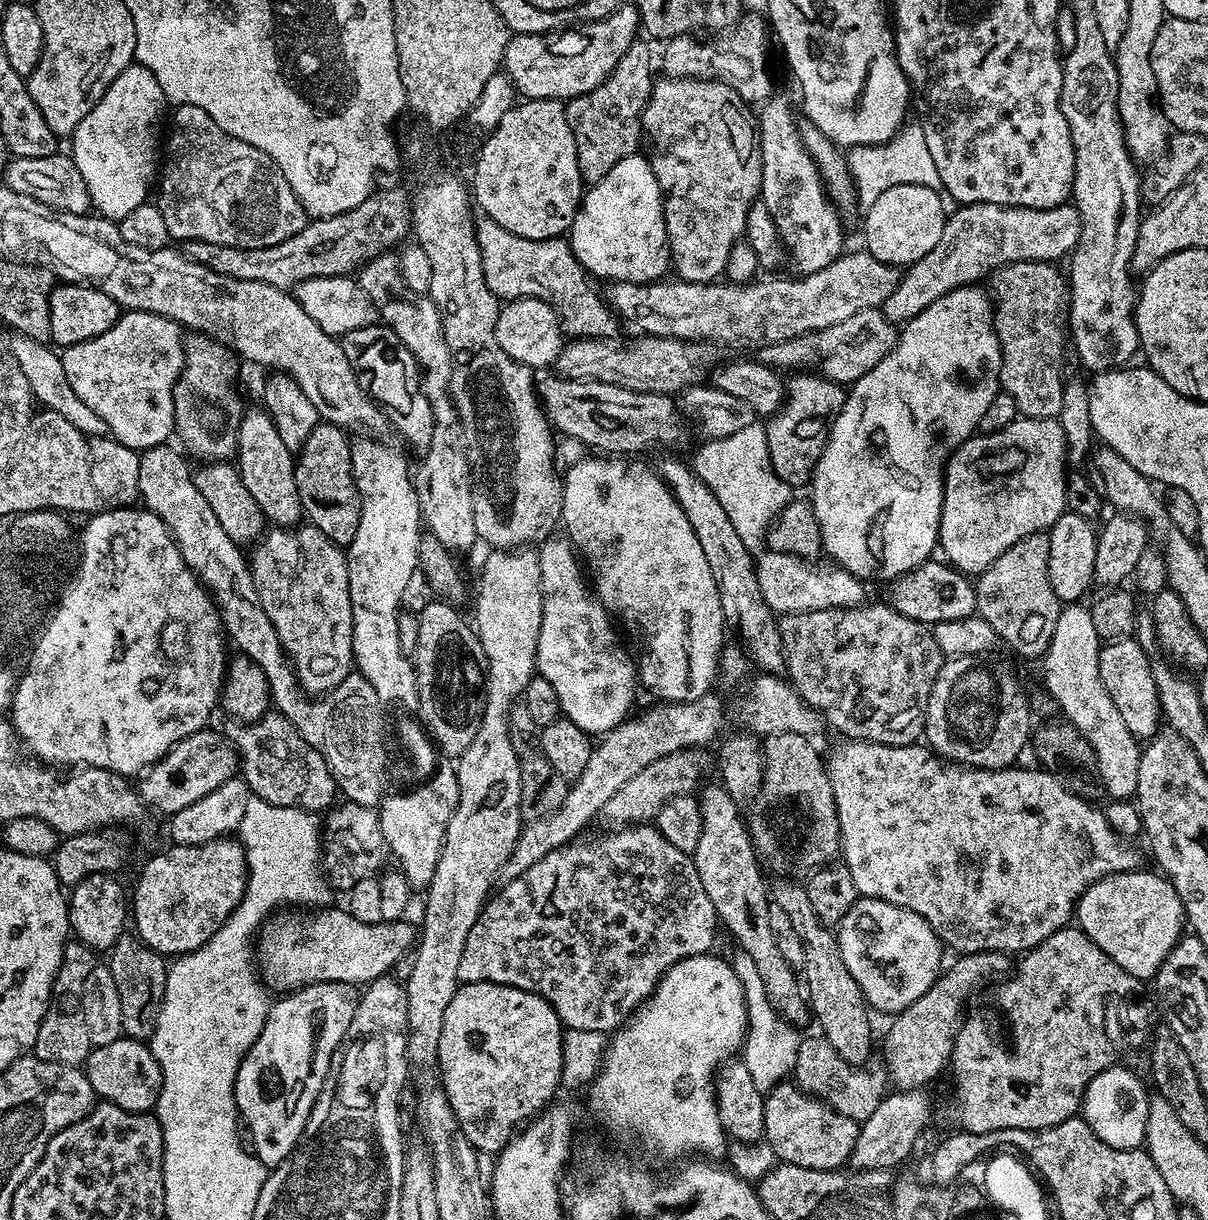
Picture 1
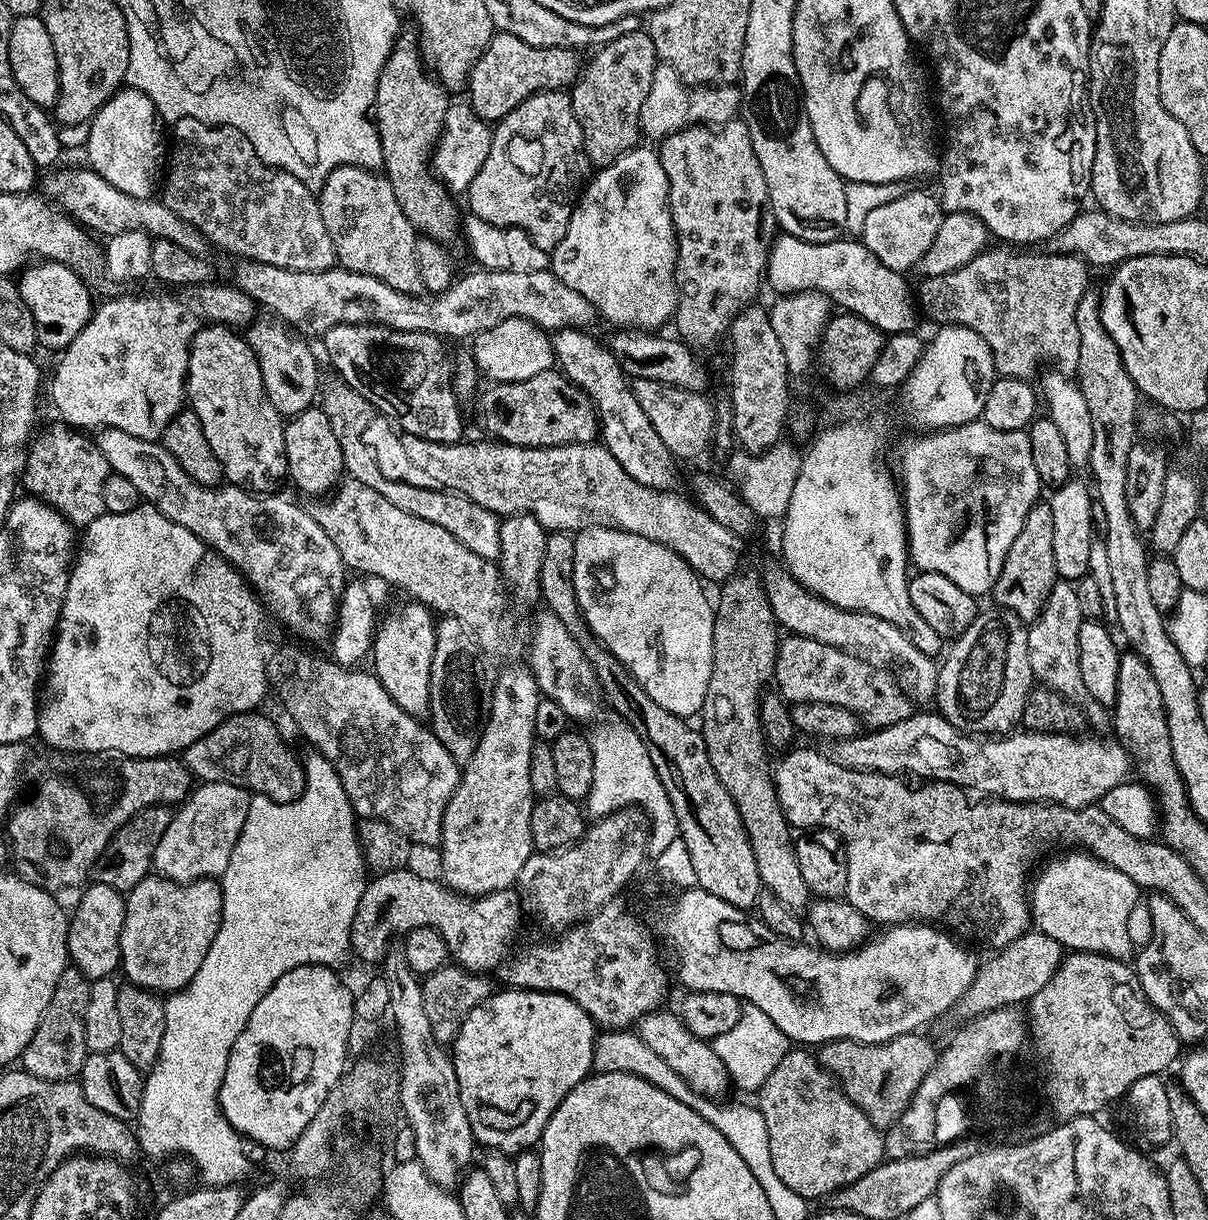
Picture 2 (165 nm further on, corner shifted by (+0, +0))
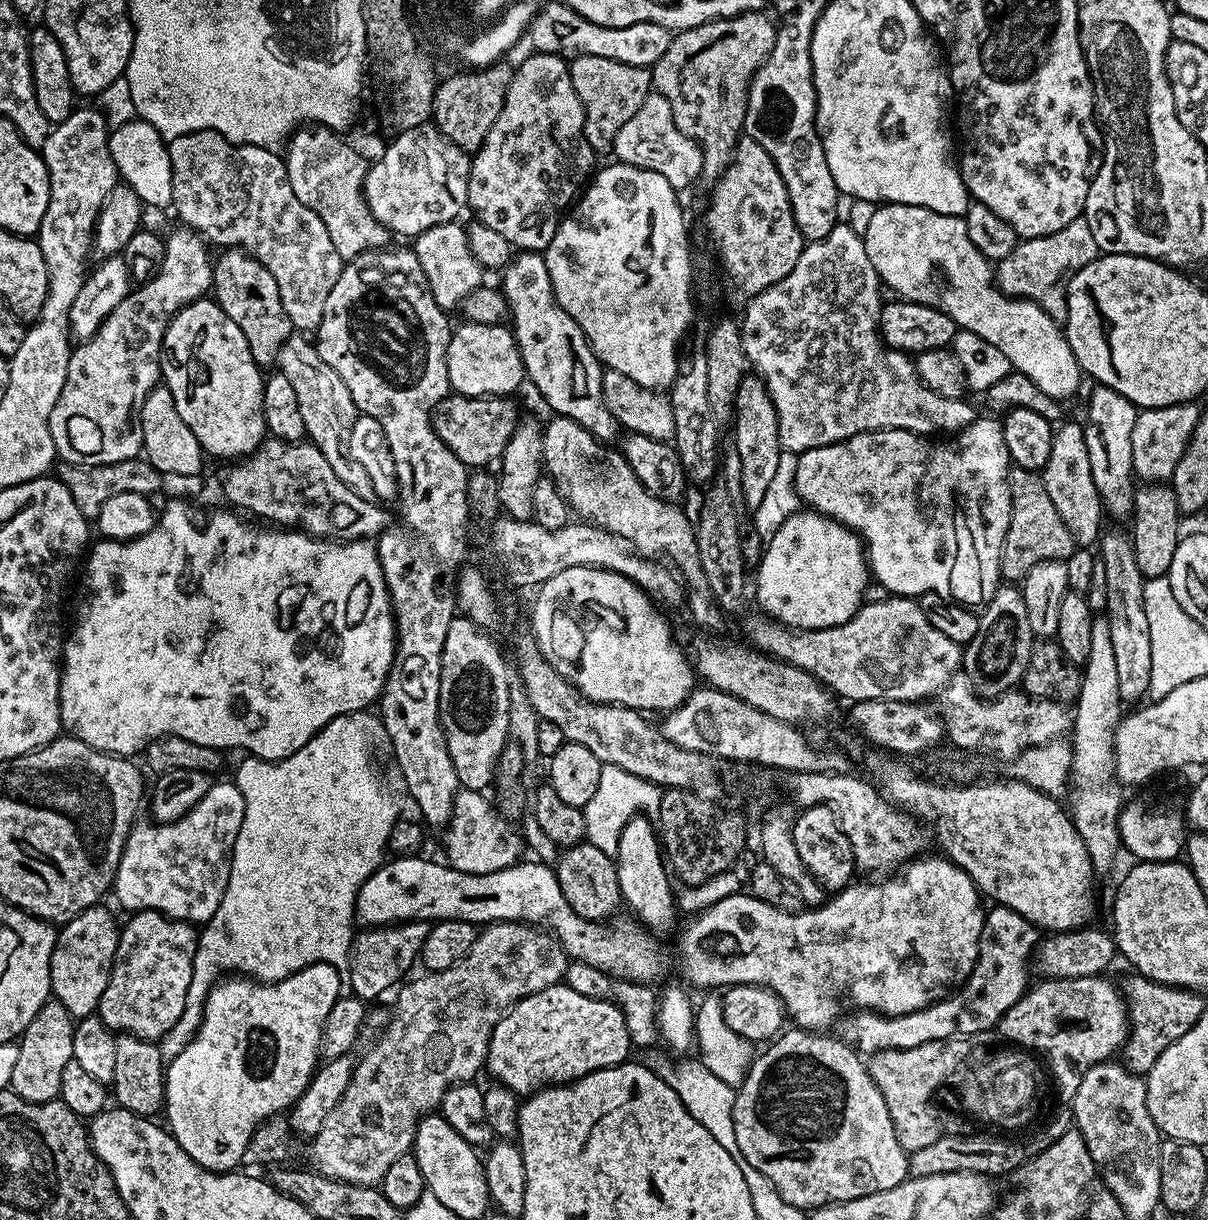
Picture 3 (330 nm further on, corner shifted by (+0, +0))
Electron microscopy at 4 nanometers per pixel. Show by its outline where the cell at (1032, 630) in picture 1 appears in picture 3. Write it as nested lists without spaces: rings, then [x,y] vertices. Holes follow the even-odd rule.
[[[1013,467],[1008,473],[1010,482],[1010,526],[1006,530],[1006,538],[1002,542],[1000,555],[1000,575],[1005,581],[1020,582],[1024,575],[1038,562],[1047,560],[1068,560],[1070,554],[1077,550],[1077,544],[1066,530],[1066,522],[1058,518],[1058,510],[1050,494],[1046,494],[1044,478],[1040,472],[1031,472],[1025,468]]]

